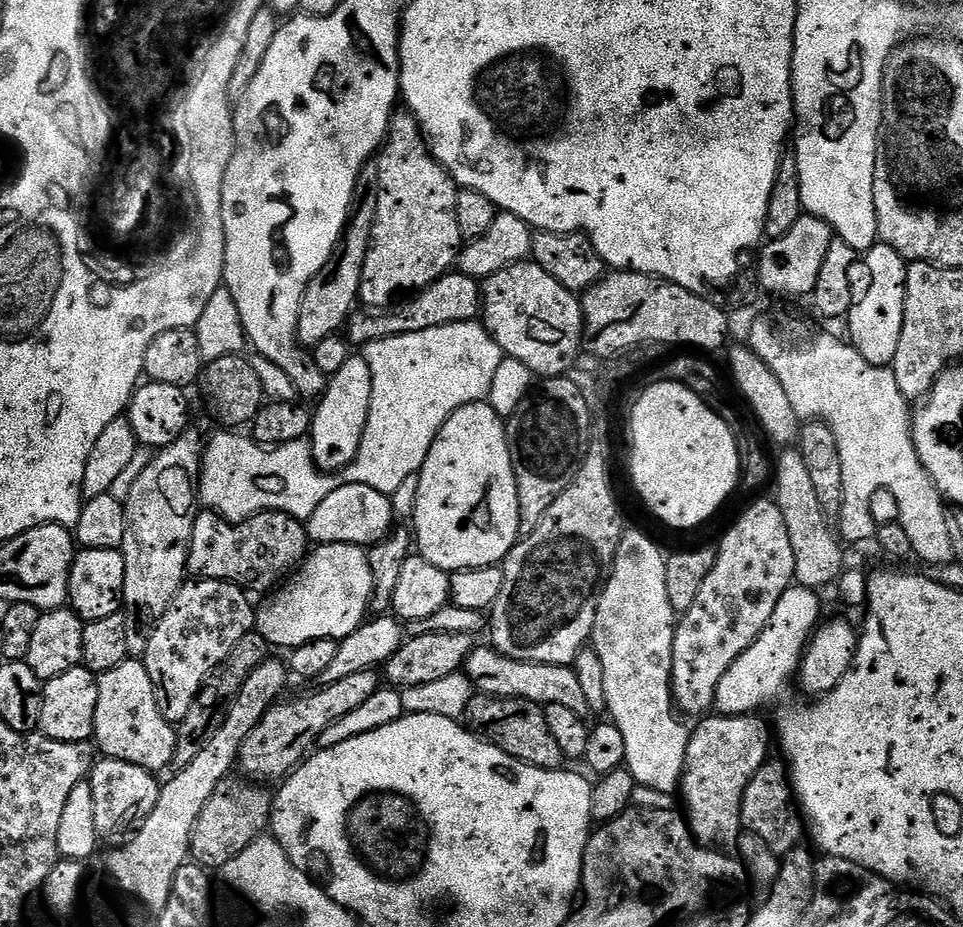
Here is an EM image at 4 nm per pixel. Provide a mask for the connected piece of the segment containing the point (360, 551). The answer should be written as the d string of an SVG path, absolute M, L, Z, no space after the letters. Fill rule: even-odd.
M321 544L319 546L313 547L311 549L311 551L309 551L308 555L304 557L304 559L303 559L302 563L299 565L299 567L297 567L295 569L295 571L293 571L291 573L291 575L289 575L287 577L287 579L285 579L283 581L283 583L281 583L279 585L278 591L275 594L272 594L272 595L269 595L267 598L264 598L264 599L269 598L269 600L262 601L261 604L258 604L258 607L256 608L255 631L259 632L261 638L263 640L265 640L266 643L268 643L268 645L270 645L273 649L285 648L285 650L291 650L291 649L297 648L298 646L302 646L306 642L314 642L315 640L334 640L334 641L337 641L337 642L342 641L347 636L349 636L350 634L354 634L354 630L358 630L360 628L361 624L364 623L366 617L369 615L369 612L370 612L370 577L369 577L369 574L368 574L368 554L367 554L367 551L365 551L365 549L363 547L361 547L361 545L359 545L359 544Z

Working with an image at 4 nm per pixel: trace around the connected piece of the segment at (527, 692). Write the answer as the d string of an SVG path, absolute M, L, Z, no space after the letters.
M476 646L465 661L462 671L473 689L485 696L517 696L541 706L566 706L582 717L589 715L590 709L582 685L576 677L575 667L563 664L527 664L521 660L506 658L491 646Z

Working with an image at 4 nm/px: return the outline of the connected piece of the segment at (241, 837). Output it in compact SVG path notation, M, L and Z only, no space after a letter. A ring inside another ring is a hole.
M229 778L222 781L210 794L210 802L202 806L198 822L190 834L188 851L191 859L205 870L223 869L245 846L253 844L257 838L269 831L272 819L273 793L267 792L265 785L248 778Z

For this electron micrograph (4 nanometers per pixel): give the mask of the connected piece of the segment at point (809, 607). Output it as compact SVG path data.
M793 586L778 598L778 606L774 606L774 614L770 614L770 622L766 622L754 646L750 646L750 650L746 650L746 654L742 654L726 674L722 674L718 697L721 713L740 716L759 713L764 710L760 708L774 703L791 684L793 687L800 657L822 620L820 600L816 596L819 595L813 589Z

